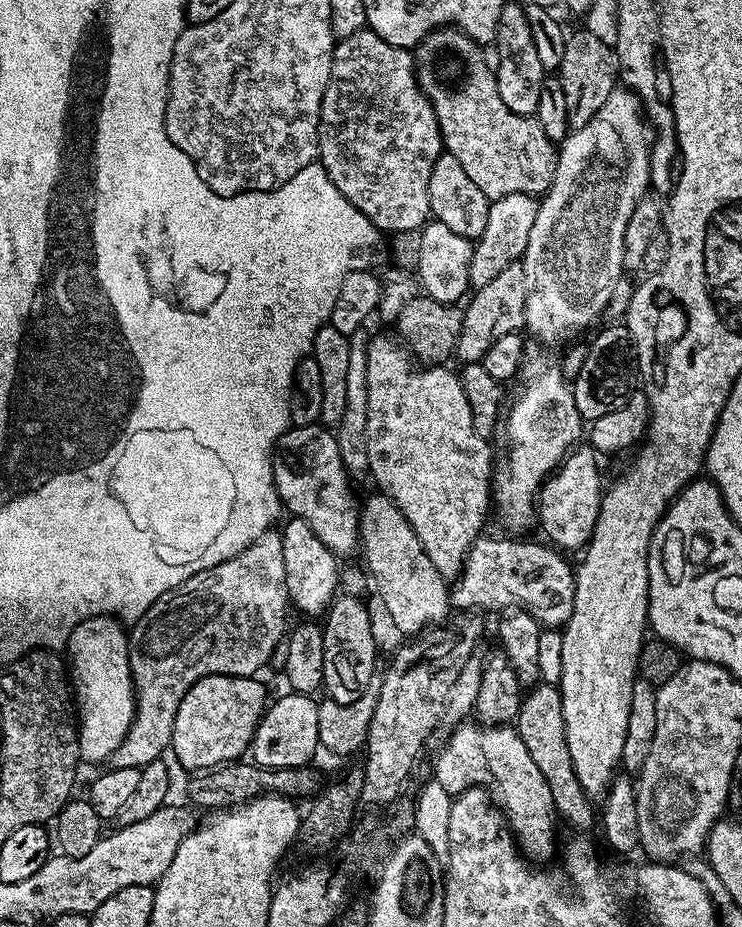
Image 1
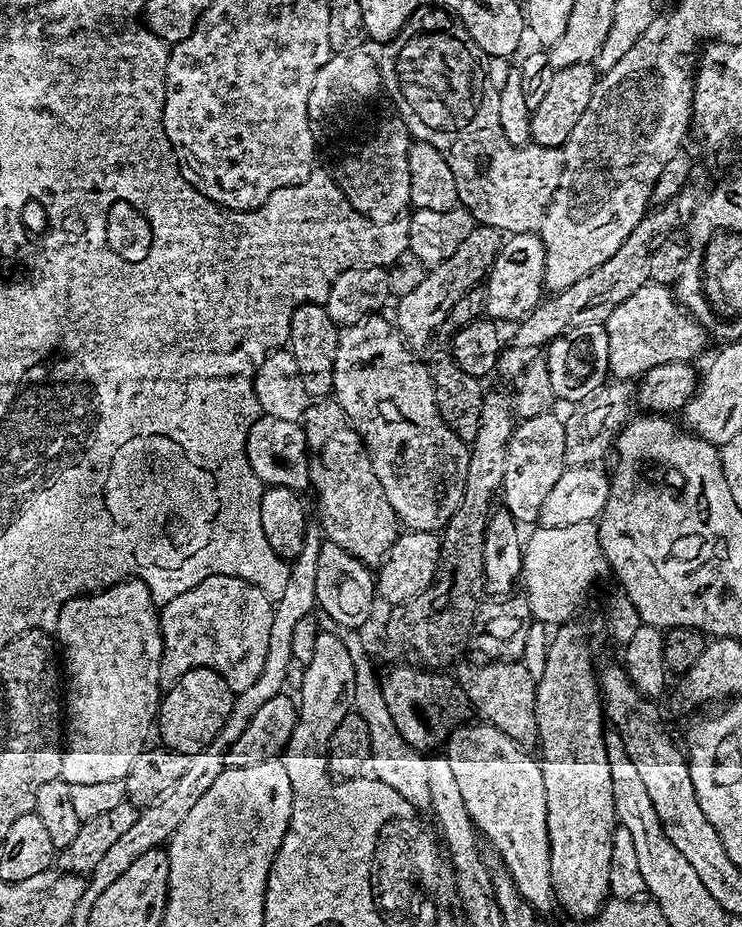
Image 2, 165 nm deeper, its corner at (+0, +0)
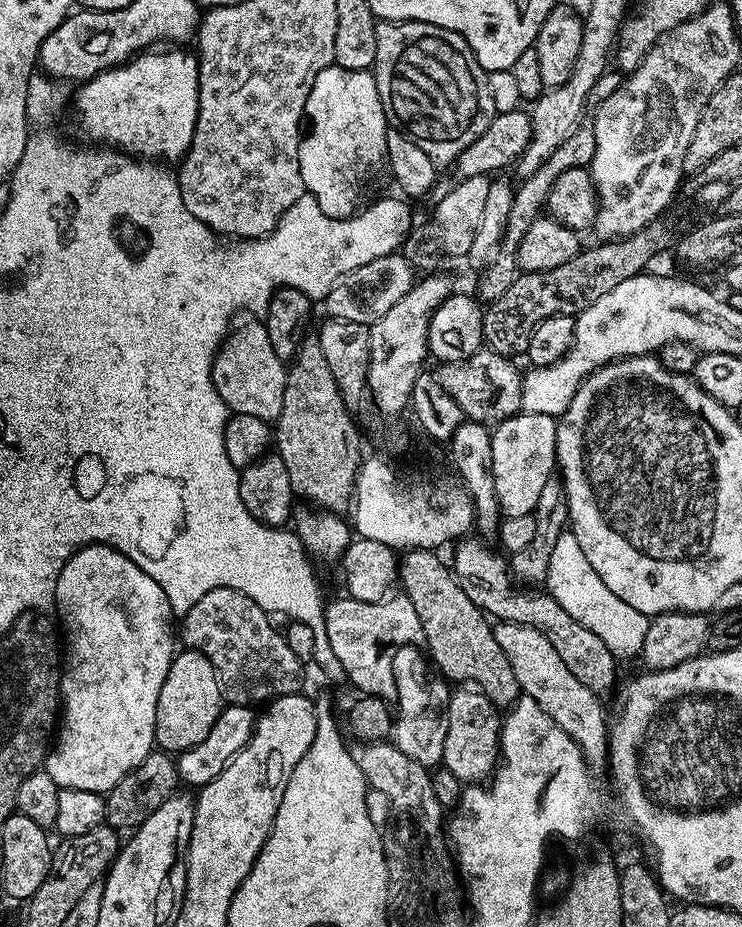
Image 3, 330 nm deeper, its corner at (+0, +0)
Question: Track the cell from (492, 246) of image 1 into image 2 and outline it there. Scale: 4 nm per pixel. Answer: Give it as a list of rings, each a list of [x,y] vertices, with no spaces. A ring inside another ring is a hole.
[[[473,227],[471,234],[462,242],[462,246],[458,246],[458,250],[454,250],[454,254],[450,254],[446,262],[435,265],[422,282],[422,286],[418,286],[418,290],[399,297],[397,304],[400,305],[396,308],[394,323],[413,349],[420,350],[420,347],[435,334],[436,328],[443,326],[444,319],[455,310],[456,303],[479,280],[481,283],[487,277],[489,268],[500,253],[501,243],[501,233],[496,229]]]

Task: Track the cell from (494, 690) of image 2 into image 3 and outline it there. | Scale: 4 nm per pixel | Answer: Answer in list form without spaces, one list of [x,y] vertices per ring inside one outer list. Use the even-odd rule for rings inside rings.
[[[414,548],[405,551],[398,560],[398,580],[400,584],[404,583],[403,595],[408,596],[414,604],[415,613],[421,618],[427,655],[439,675],[449,681],[460,680],[456,682],[475,686],[486,694],[486,698],[490,698],[497,709],[507,709],[522,695],[518,678],[514,678],[514,670],[510,670],[506,654],[502,654],[502,648],[494,642],[489,617],[463,593],[453,569],[436,556],[439,555],[435,551]]]

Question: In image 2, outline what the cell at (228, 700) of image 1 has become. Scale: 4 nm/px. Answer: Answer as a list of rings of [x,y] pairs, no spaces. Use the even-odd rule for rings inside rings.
[[[196,668],[182,674],[173,688],[163,693],[158,709],[158,732],[165,745],[173,752],[197,753],[216,732],[222,730],[232,710],[234,693],[228,683],[214,670]]]

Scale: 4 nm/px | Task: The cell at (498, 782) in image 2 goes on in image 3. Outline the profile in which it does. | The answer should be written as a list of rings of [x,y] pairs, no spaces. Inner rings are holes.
[[[460,686],[448,697],[448,725],[446,726],[446,746],[444,747],[443,767],[450,770],[462,782],[484,782],[495,773],[500,760],[501,713],[496,705],[486,698],[486,694],[472,686]]]

